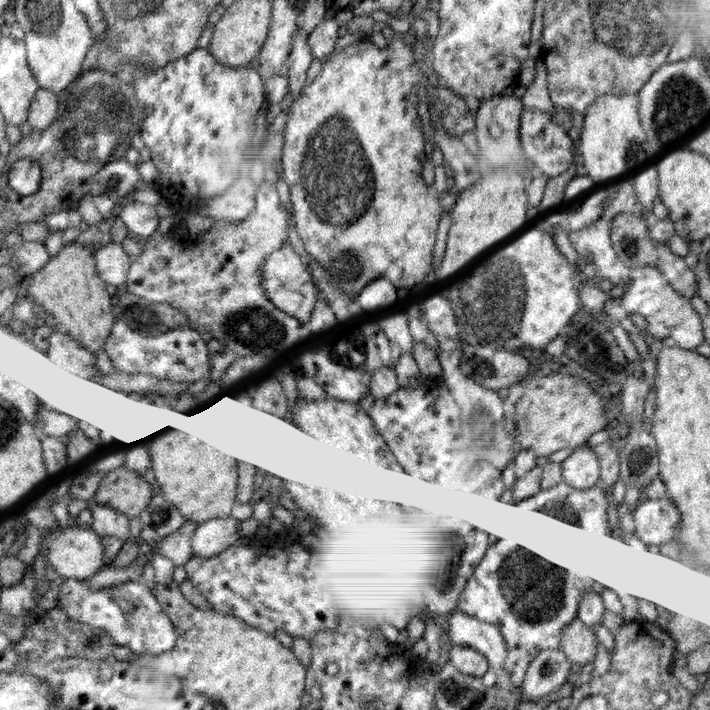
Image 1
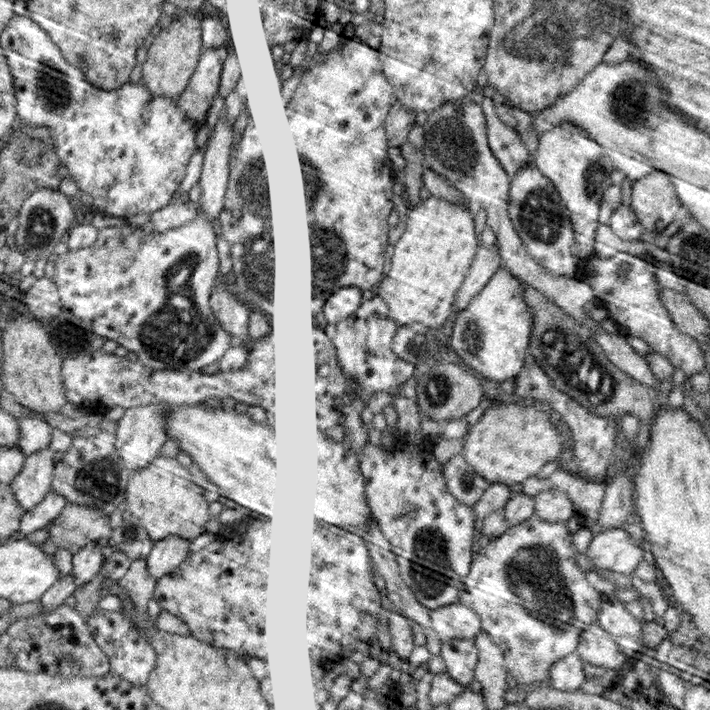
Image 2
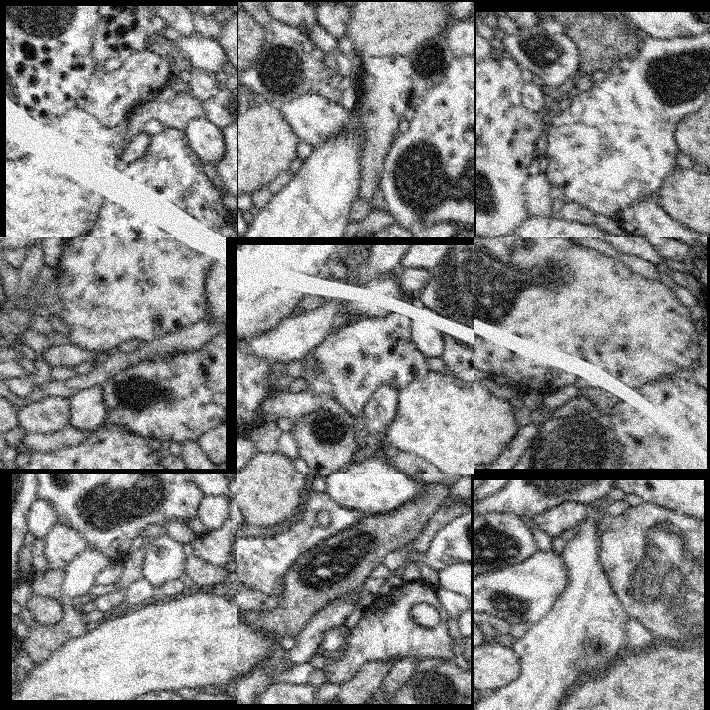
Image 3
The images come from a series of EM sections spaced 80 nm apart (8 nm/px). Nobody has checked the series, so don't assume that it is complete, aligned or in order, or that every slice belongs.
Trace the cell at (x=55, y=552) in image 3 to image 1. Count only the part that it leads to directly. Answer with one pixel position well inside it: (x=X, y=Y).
(x=579, y=645)

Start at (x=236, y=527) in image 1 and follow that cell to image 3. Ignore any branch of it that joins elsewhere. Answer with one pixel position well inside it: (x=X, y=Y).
(x=205, y=140)

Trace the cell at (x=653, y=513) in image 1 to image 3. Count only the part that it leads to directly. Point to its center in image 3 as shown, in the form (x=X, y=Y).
(x=164, y=560)

